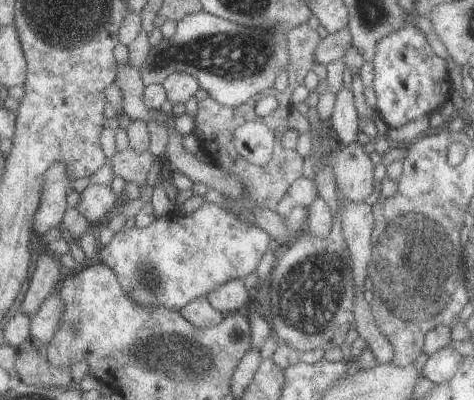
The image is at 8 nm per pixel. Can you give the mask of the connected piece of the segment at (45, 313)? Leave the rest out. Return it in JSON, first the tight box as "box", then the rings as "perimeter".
{"box":[29,293,62,344],"perimeter":[[[56,293],[46,296],[30,318],[29,338],[47,344],[55,333],[62,308],[62,302]]]}

